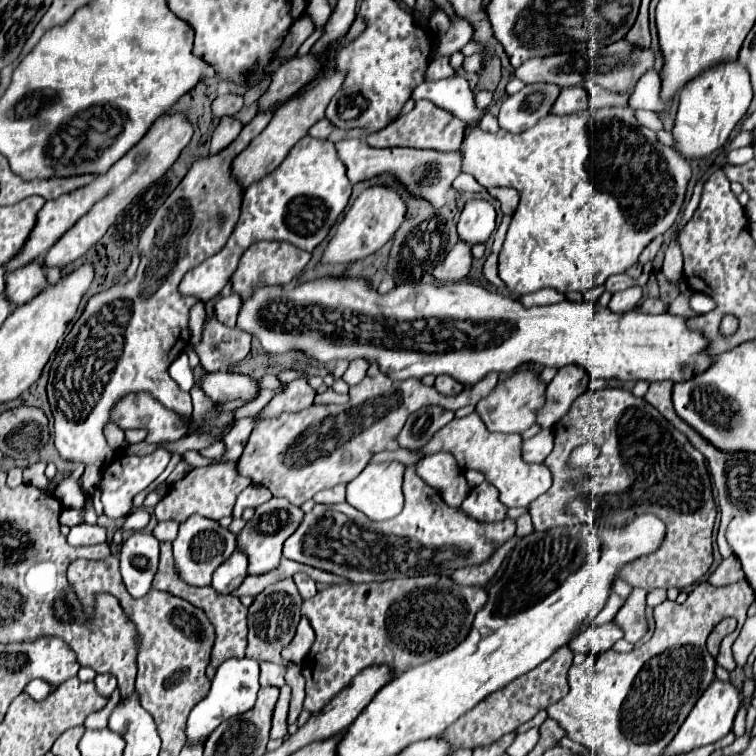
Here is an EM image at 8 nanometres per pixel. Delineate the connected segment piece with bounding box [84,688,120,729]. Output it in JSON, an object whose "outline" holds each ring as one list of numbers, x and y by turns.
{"outline":[[116,688,104,709,88,715,84,722,85,728,91,729,107,727,108,717,110,716,110,713,112,713,112,709,114,709,119,699,120,699,119,689]]}

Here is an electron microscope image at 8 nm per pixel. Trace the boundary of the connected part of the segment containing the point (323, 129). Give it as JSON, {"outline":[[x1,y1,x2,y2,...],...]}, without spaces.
{"outline":[[322,119,322,121,318,121,316,125,310,127,308,135,310,135,310,137,316,137,316,139,326,139,326,137,332,133,332,129,334,129,334,127,330,127,328,119]]}

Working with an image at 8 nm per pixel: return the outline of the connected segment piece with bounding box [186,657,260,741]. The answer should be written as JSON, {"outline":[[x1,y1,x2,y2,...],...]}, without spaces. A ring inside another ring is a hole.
{"outline":[[234,657,234,659,226,659,224,663,220,663,220,667,214,673,212,687,210,687,208,695,190,711,188,727,186,727,188,741,206,739,222,721,234,717,234,715,246,713,250,707,254,707,258,689,260,689,260,685,258,685,258,661,248,659,248,657,242,657,242,659]]}

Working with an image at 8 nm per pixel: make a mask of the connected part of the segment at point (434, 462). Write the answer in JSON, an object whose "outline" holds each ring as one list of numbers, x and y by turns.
{"outline":[[446,451,426,455,424,459,420,459,416,463,416,473,430,487,438,489,446,503,450,503,450,507,458,507,470,491,468,483,464,481,462,469,456,465,456,459]]}

